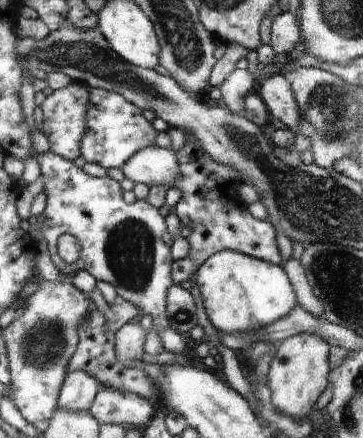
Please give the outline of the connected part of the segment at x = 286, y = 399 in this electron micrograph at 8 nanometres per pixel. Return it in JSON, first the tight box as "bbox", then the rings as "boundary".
{"bbox":[267,334,332,420],"boundary":[[[315,334],[294,335],[280,343],[277,354],[269,364],[269,374],[267,374],[267,384],[272,391],[272,402],[277,412],[297,420],[309,414],[311,406],[327,388],[327,374],[332,373],[330,356],[329,344]]]}

